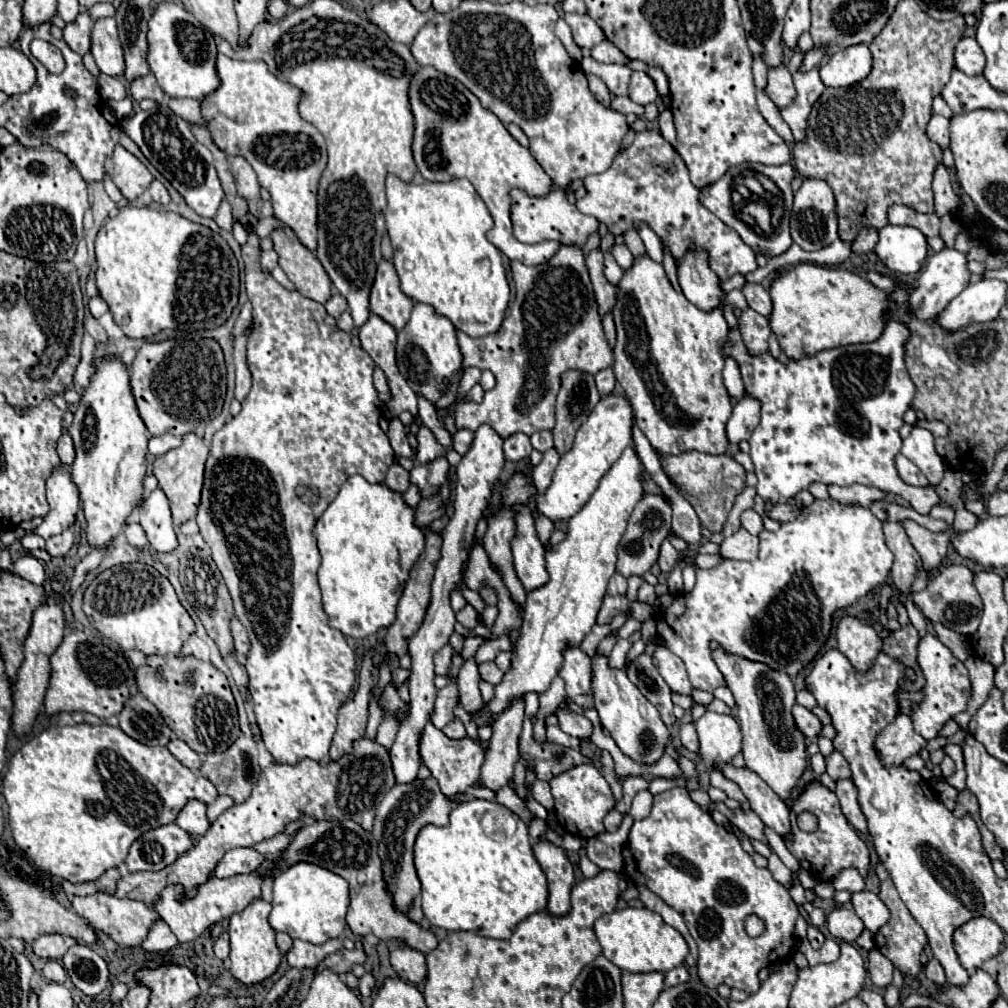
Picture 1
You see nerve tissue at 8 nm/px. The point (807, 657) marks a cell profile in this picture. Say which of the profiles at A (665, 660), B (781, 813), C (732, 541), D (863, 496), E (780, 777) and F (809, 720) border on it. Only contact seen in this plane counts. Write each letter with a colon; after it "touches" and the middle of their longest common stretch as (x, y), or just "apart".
A: touches (681, 661)
B: apart
C: touches (747, 559)
D: touches (846, 504)
E: touches (739, 657)
F: apart

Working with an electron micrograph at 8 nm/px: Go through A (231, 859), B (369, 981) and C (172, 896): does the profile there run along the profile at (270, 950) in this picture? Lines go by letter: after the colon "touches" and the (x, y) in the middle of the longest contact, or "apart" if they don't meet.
A: apart
B: apart
C: touches (242, 909)

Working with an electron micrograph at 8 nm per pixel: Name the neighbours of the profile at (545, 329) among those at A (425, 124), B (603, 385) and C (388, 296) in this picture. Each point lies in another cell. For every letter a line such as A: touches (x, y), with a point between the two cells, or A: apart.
A: touches (537, 264)
B: touches (602, 369)
C: apart

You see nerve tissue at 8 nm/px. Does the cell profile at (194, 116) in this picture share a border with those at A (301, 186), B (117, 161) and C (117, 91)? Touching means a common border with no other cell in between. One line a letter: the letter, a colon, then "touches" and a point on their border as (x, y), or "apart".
A: touches (202, 110)
B: apart
C: apart

